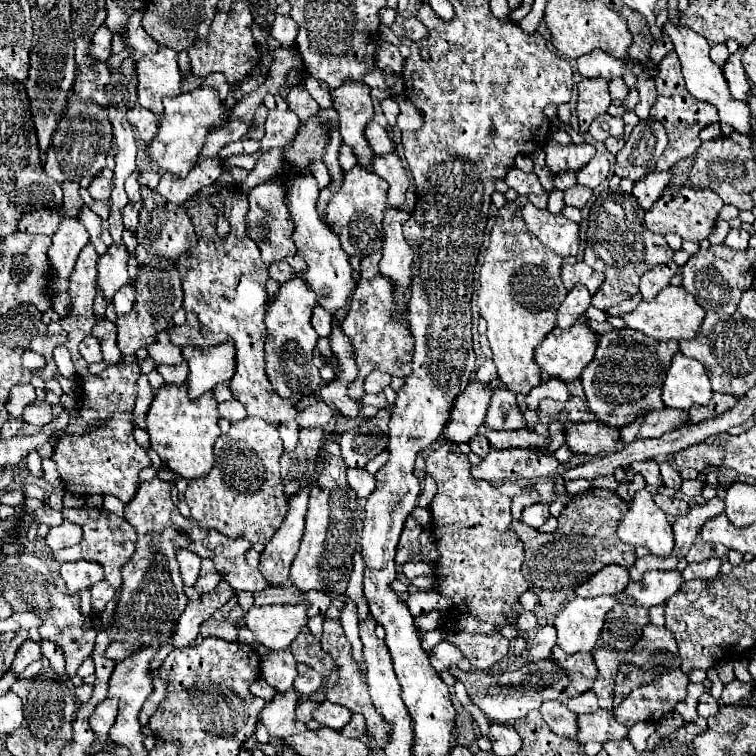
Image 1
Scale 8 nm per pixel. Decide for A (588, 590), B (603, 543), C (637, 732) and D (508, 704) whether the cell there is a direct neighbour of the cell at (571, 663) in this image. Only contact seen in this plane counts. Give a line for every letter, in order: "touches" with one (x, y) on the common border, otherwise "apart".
A: apart
B: apart
C: apart
D: touches (563, 672)

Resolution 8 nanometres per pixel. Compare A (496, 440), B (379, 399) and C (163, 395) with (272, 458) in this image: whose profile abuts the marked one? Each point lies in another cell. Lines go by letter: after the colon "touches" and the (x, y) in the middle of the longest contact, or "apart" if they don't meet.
A: apart
B: apart
C: touches (213, 460)

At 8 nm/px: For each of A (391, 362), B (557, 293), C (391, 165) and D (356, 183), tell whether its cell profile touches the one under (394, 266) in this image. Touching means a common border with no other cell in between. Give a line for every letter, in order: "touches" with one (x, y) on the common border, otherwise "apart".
A: touches (394, 289)
B: apart
C: touches (395, 208)
D: touches (382, 228)

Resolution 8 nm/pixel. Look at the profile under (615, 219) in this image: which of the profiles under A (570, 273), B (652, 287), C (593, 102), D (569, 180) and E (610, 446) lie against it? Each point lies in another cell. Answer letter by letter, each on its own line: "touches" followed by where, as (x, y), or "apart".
A: touches (599, 272)
B: touches (650, 269)
C: apart
D: apart
E: apart

